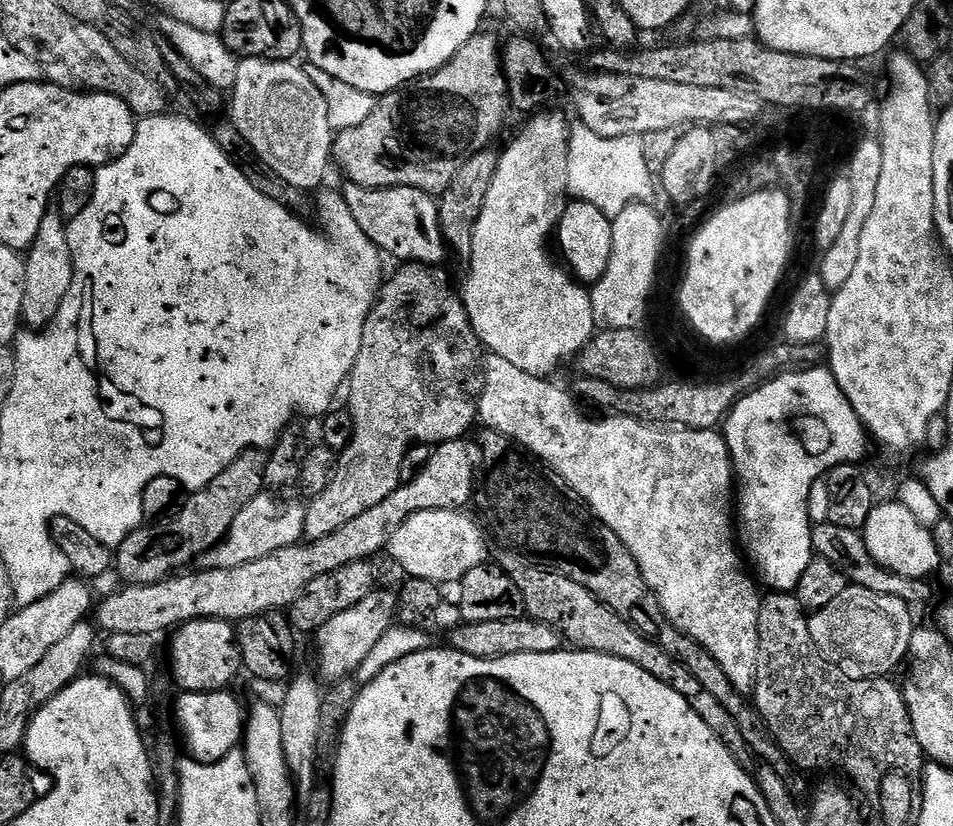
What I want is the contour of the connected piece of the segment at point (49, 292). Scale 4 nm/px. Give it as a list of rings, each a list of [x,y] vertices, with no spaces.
[[[45,218],[41,222],[40,233],[32,247],[27,249],[24,261],[24,297],[20,315],[23,323],[32,330],[43,330],[51,324],[58,314],[62,298],[70,290],[72,281],[72,251],[68,245],[68,233],[65,225],[56,220]]]

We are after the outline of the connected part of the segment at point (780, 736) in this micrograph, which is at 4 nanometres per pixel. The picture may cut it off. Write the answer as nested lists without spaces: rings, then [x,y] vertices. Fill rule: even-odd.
[[[772,594],[761,599],[756,631],[760,639],[760,663],[758,679],[754,685],[757,700],[754,707],[764,719],[764,726],[772,739],[801,773],[824,772],[833,764],[834,767],[841,768],[854,783],[860,784],[865,794],[874,792],[878,783],[895,772],[911,782],[915,781],[912,768],[916,768],[916,760],[926,760],[926,757],[914,738],[903,691],[899,687],[892,688],[891,679],[888,678],[835,680],[829,665],[820,659],[812,646],[808,621],[809,617],[796,604],[795,599],[777,598]]]

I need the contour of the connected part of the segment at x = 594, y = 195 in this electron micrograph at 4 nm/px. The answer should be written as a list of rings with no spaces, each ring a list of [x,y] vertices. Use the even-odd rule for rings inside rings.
[[[585,131],[584,136],[569,135],[568,138],[568,192],[576,200],[585,200],[588,204],[595,204],[601,210],[619,210],[625,208],[633,201],[640,202],[645,199],[644,191],[648,183],[653,183],[653,173],[648,171],[644,155],[638,147],[637,141],[630,136],[622,138],[602,138],[595,136],[593,132]]]

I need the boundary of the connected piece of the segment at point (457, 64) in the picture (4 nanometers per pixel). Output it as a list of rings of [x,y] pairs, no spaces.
[[[487,30],[477,32],[438,71],[411,80],[394,92],[383,93],[376,108],[361,125],[337,131],[332,156],[344,171],[343,179],[367,189],[417,188],[429,194],[443,192],[473,151],[476,136],[490,139],[504,120],[504,95],[510,91],[510,85],[500,67],[501,47],[501,41],[496,41]]]

